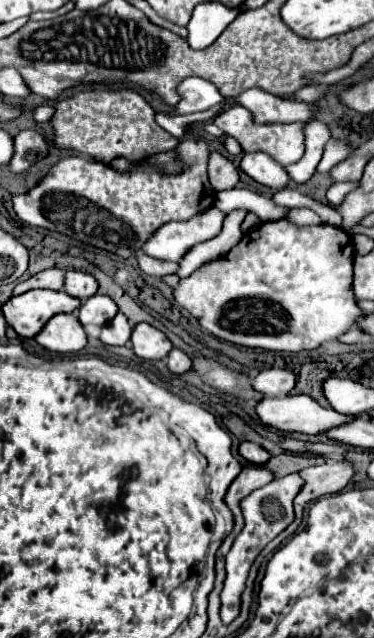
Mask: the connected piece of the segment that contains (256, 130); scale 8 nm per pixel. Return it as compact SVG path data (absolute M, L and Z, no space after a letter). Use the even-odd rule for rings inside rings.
M234 104L226 110L222 110L220 114L214 116L214 124L228 136L234 136L242 142L244 152L252 152L252 150L264 150L268 154L272 154L282 166L290 166L294 162L298 162L304 156L304 124L296 122L296 124L254 124L250 112L240 106Z

